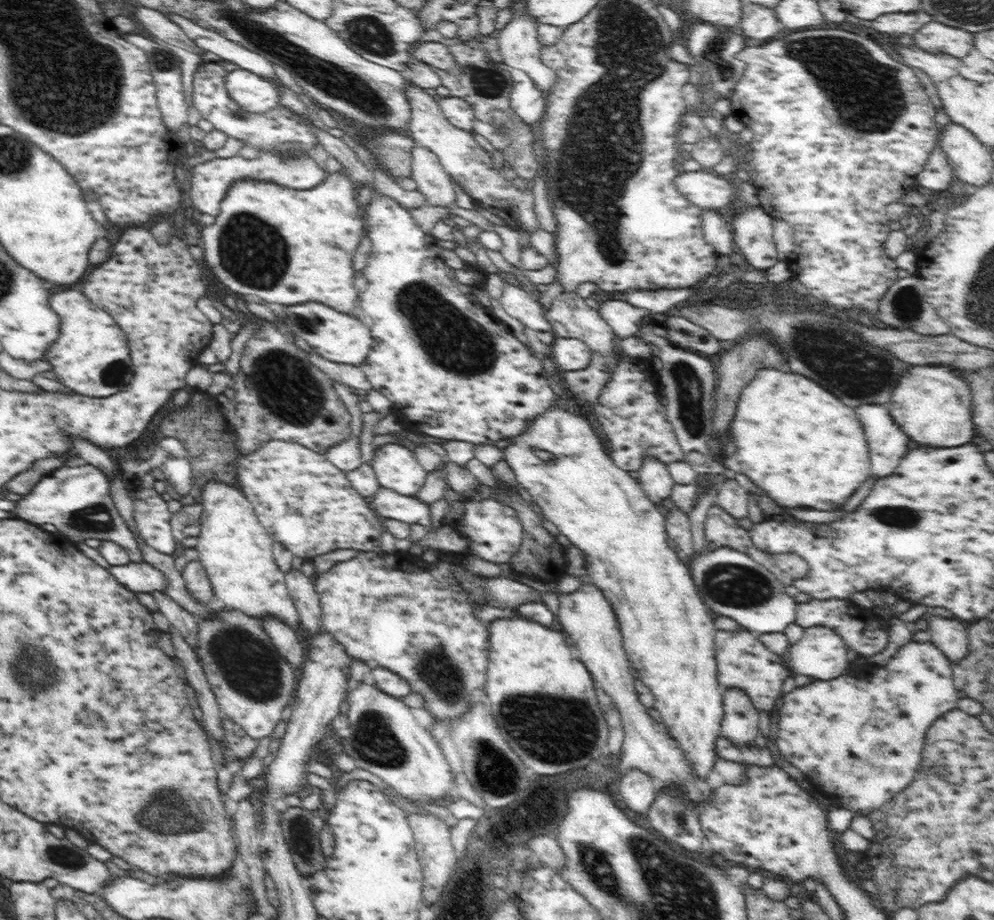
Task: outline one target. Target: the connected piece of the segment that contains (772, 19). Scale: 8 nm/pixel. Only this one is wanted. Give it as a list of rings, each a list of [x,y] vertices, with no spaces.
[[[752,3],[743,4],[741,21],[738,26],[748,38],[756,42],[770,40],[782,32],[782,26],[773,8]]]

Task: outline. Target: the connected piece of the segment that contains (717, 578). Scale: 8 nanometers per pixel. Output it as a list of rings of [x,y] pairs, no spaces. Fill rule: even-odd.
[[[718,547],[714,550],[704,550],[704,553],[695,553],[688,565],[699,596],[713,614],[733,618],[738,624],[742,624],[744,629],[756,634],[784,633],[784,629],[795,622],[797,603],[784,591],[784,583],[772,571],[752,560],[750,555],[730,547]]]

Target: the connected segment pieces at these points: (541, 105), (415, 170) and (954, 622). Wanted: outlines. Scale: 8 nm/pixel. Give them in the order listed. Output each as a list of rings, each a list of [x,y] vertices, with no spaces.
[[[510,67],[512,90],[509,92],[510,109],[526,125],[539,122],[546,110],[546,95],[536,89],[536,83],[524,71]]]
[[[416,146],[412,149],[410,159],[412,179],[417,184],[417,190],[424,195],[426,204],[455,207],[452,180],[437,160],[436,154]]]
[[[932,615],[925,627],[930,632],[929,642],[934,643],[952,664],[967,655],[968,632],[960,619]]]

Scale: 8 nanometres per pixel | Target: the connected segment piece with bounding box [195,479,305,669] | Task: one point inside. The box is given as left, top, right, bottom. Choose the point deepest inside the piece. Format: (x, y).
(236, 551)

